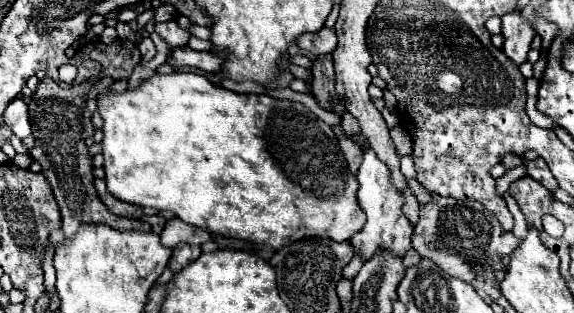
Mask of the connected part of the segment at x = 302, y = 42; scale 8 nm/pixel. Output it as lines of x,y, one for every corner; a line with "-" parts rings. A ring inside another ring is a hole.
322,28
318,32
312,34
302,34
298,38
298,46
314,56
324,56
330,54
338,44
338,36
334,32
334,28

